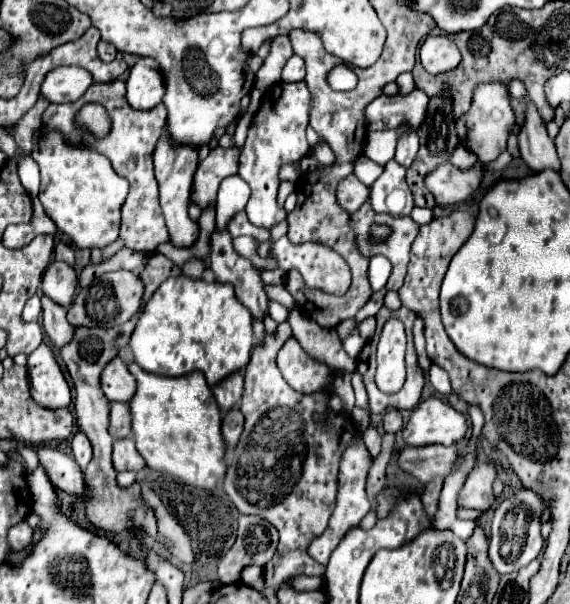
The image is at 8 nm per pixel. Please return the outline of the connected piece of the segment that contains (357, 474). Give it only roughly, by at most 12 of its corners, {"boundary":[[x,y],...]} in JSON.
{"boundary":[[356,426],[340,460],[340,488],[328,528],[308,546],[322,566],[360,524],[370,504],[373,460]]}

